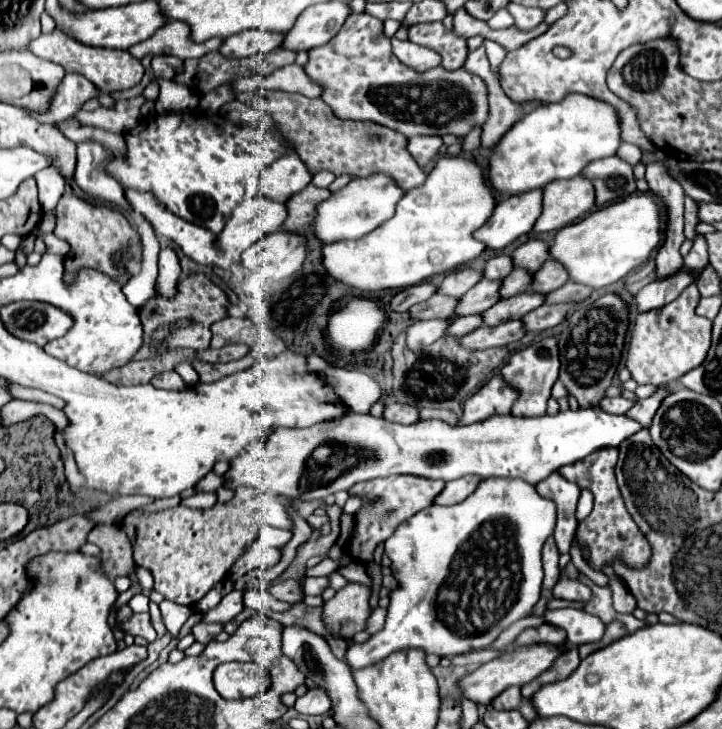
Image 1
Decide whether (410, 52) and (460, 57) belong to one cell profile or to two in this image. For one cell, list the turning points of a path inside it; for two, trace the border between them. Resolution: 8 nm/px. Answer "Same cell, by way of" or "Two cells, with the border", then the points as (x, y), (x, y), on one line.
Two cells, with the border (408, 40), (412, 41), (412, 43), (417, 43), (418, 45), (429, 47), (430, 49), (436, 51), (436, 53), (439, 53), (441, 55), (441, 64)

